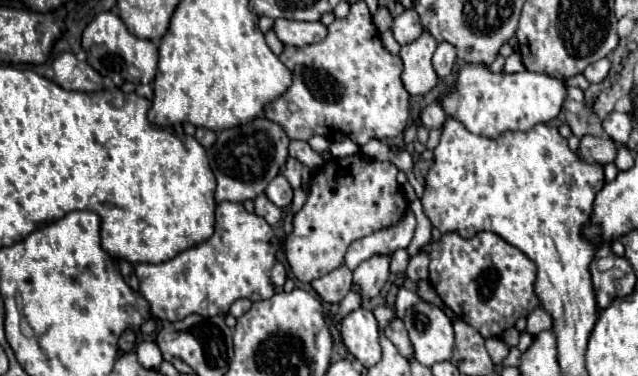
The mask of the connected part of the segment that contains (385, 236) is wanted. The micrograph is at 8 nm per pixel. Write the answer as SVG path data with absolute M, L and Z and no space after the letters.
M409 209L399 219L397 225L391 225L387 229L379 229L359 241L353 241L345 253L343 265L353 271L359 263L363 263L365 259L369 259L373 255L379 255L379 253L391 255L395 249L401 249L401 247L405 249L411 243L413 233L415 233L415 215Z

